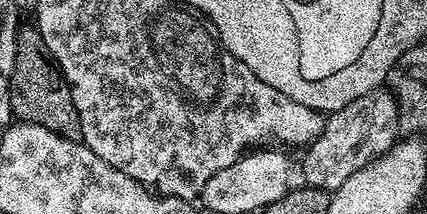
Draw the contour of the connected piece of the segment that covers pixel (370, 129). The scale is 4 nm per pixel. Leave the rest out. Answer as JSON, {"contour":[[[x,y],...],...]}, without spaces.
{"contour":[[[387,89],[371,90],[326,118],[323,131],[306,148],[302,179],[308,186],[336,192],[356,171],[383,156],[399,137],[397,101]]]}

